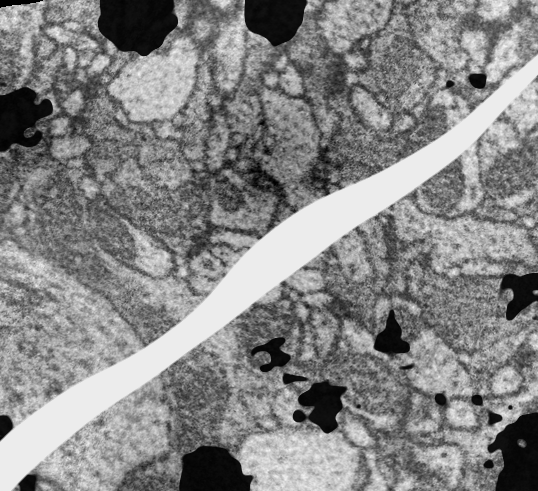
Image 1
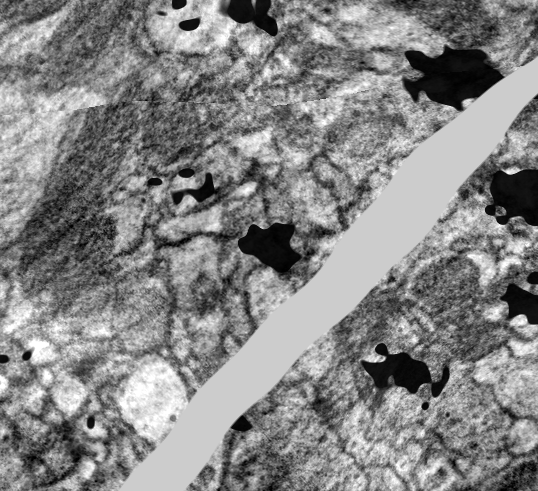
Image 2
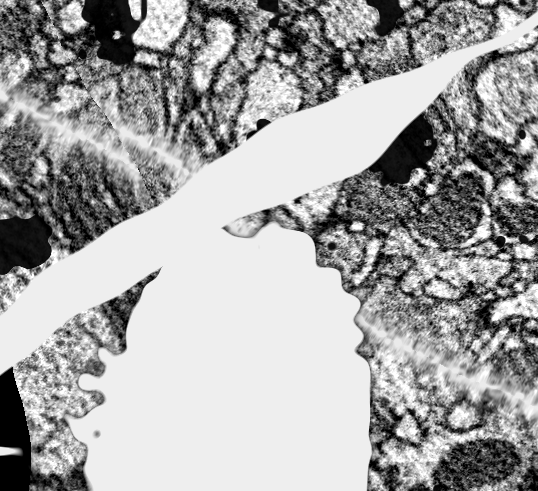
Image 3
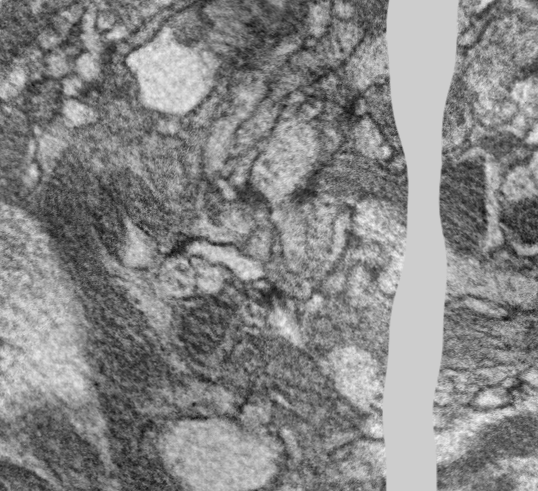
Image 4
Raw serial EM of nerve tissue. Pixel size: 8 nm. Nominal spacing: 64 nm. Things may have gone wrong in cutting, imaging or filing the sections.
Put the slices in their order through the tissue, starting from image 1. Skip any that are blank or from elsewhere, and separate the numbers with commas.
1, 4, 3, 2

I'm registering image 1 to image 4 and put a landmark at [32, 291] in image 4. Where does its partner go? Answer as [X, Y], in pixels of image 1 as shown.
[78, 335]

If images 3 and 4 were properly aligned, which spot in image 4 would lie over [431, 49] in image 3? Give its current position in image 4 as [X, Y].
[478, 77]

